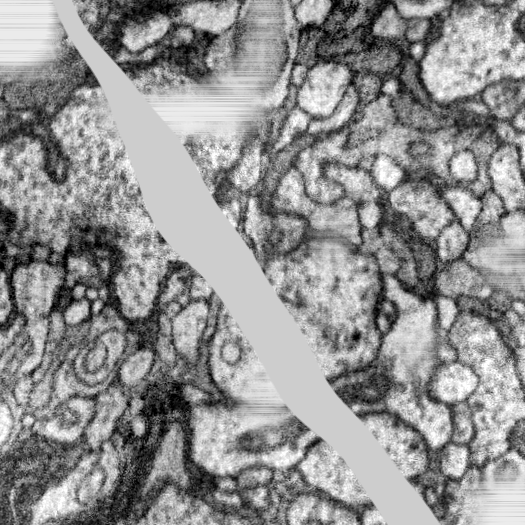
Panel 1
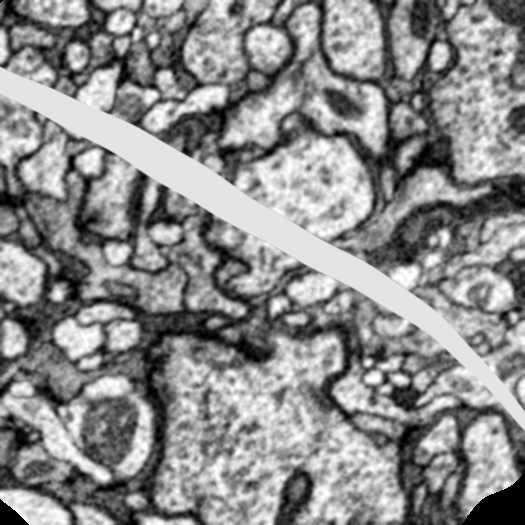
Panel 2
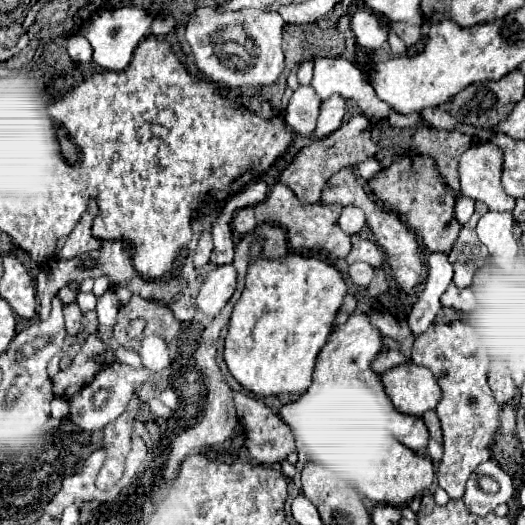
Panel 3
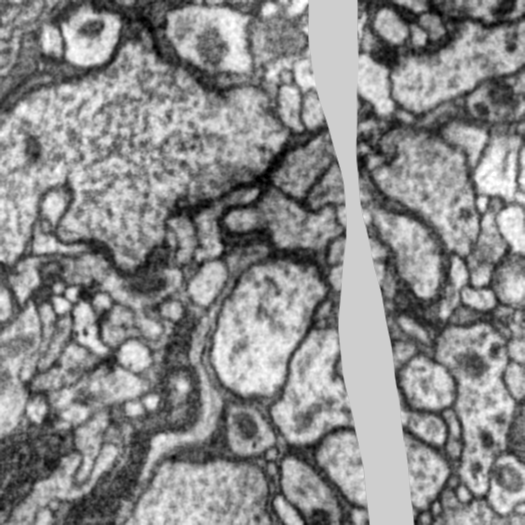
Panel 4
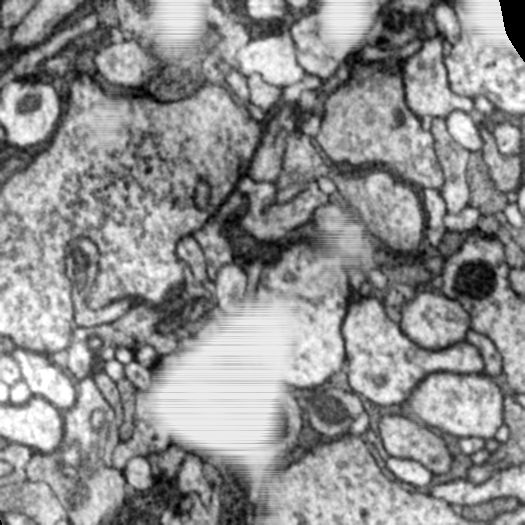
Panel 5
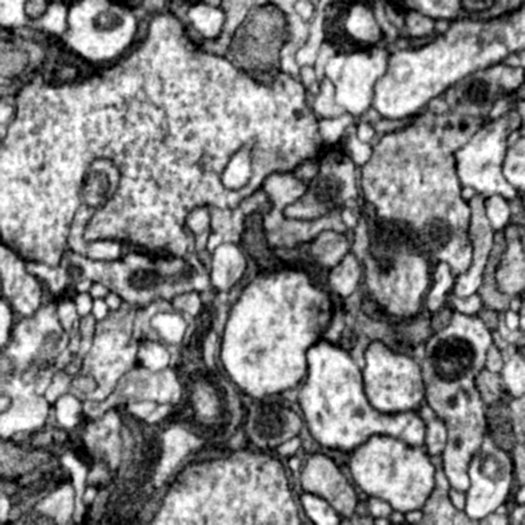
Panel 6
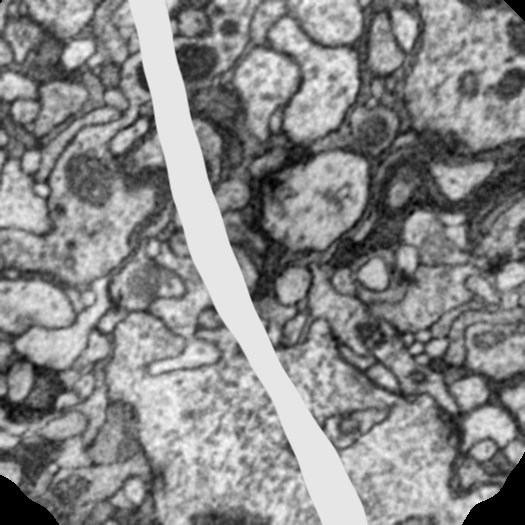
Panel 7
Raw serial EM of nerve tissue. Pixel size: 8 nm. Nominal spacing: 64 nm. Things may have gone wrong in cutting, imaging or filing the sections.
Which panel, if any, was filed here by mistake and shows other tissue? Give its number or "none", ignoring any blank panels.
none

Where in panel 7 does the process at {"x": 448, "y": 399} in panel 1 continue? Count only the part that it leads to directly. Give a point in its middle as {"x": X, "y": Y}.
{"x": 267, "y": 79}

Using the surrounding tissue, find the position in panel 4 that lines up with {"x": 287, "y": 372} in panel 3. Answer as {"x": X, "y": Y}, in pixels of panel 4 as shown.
{"x": 268, "y": 374}

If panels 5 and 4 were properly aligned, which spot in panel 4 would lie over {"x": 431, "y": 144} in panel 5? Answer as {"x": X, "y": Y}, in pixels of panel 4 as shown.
{"x": 478, "y": 219}

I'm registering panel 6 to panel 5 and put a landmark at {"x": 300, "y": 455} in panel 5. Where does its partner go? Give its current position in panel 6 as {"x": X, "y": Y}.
{"x": 221, "y": 454}

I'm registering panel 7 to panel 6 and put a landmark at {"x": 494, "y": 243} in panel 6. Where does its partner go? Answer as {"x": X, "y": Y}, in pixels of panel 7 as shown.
{"x": 56, "y": 131}

